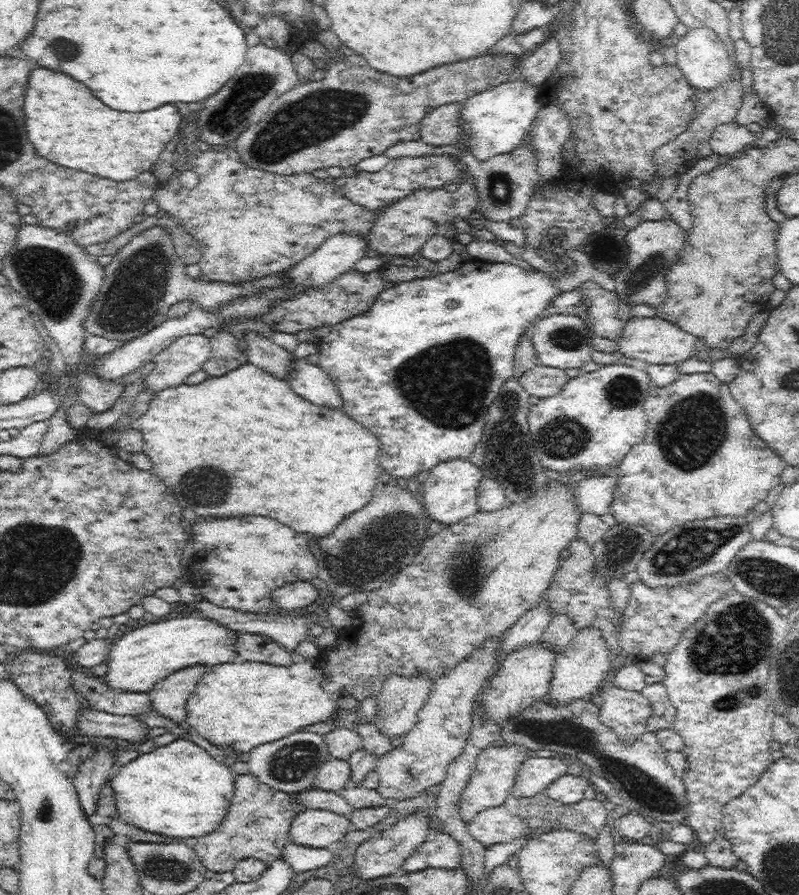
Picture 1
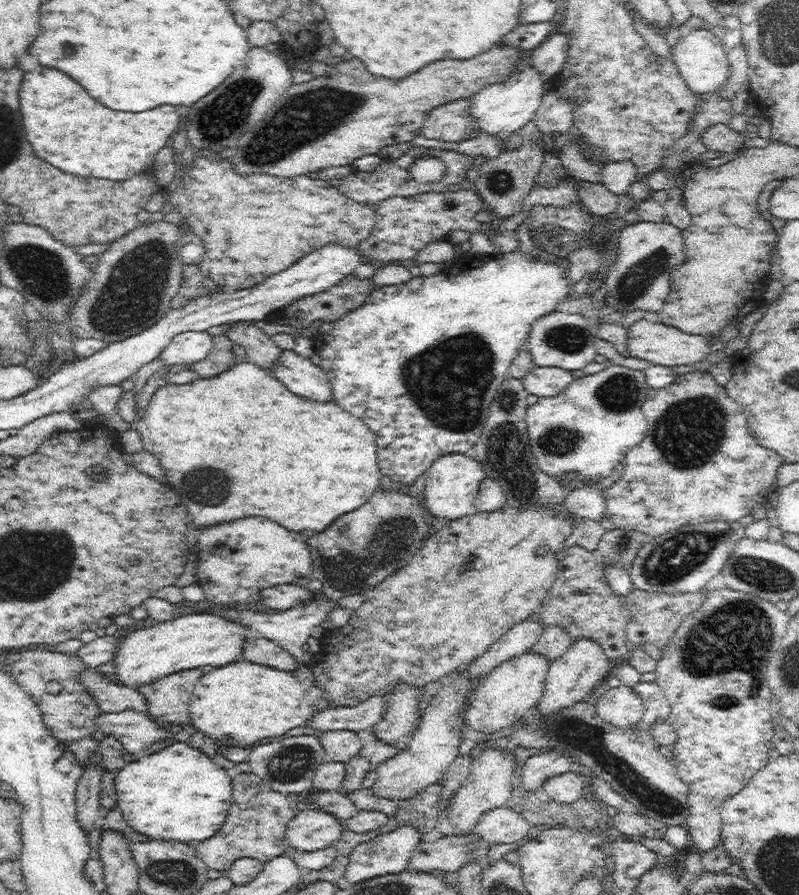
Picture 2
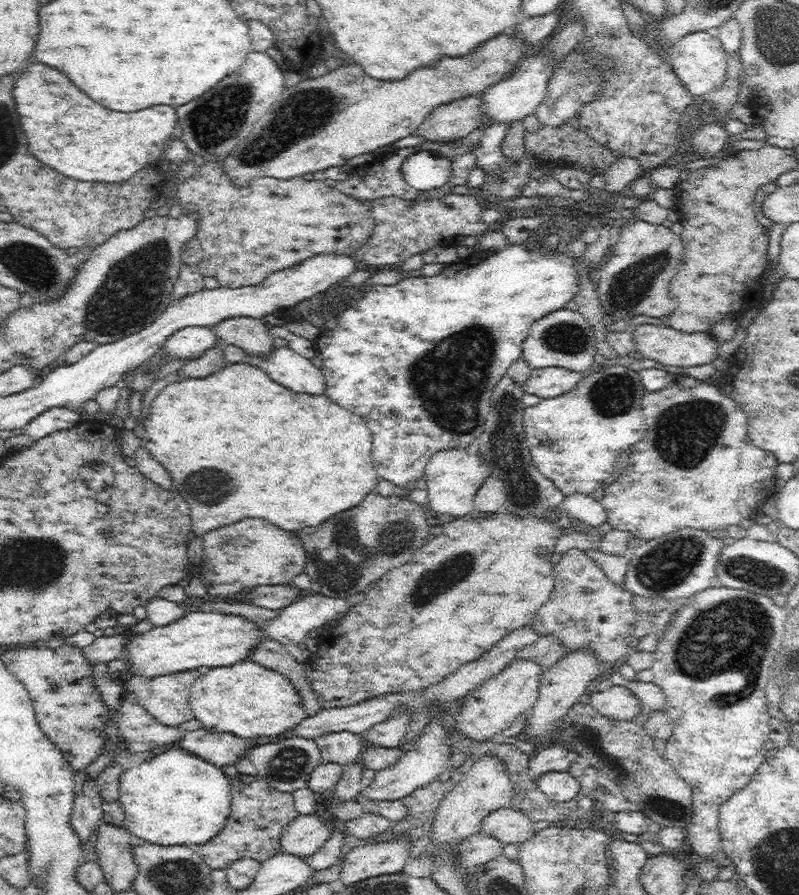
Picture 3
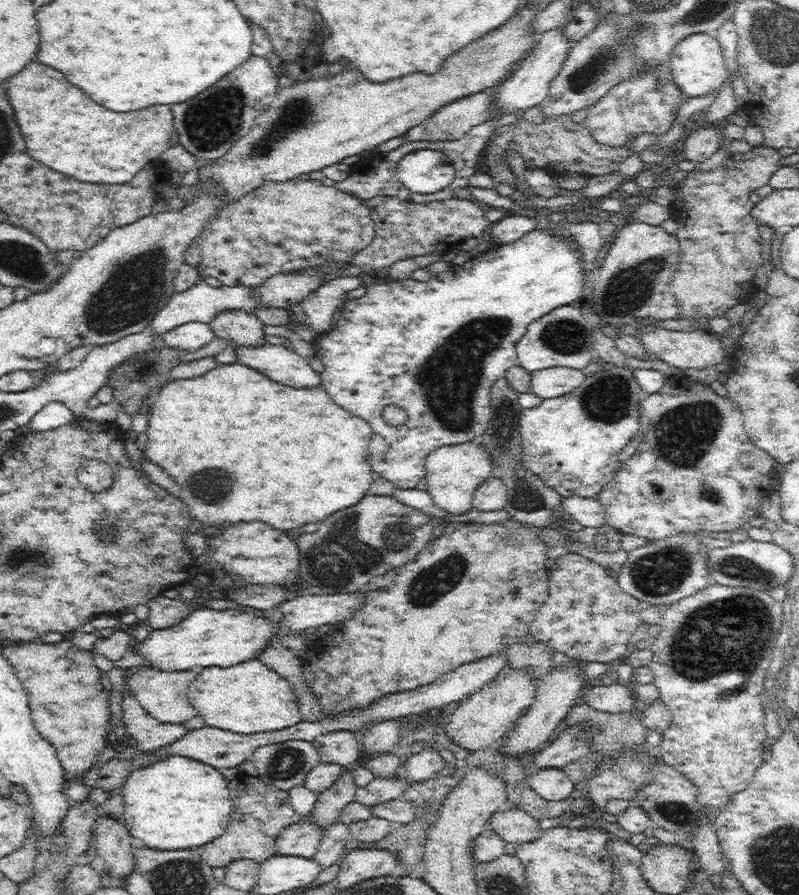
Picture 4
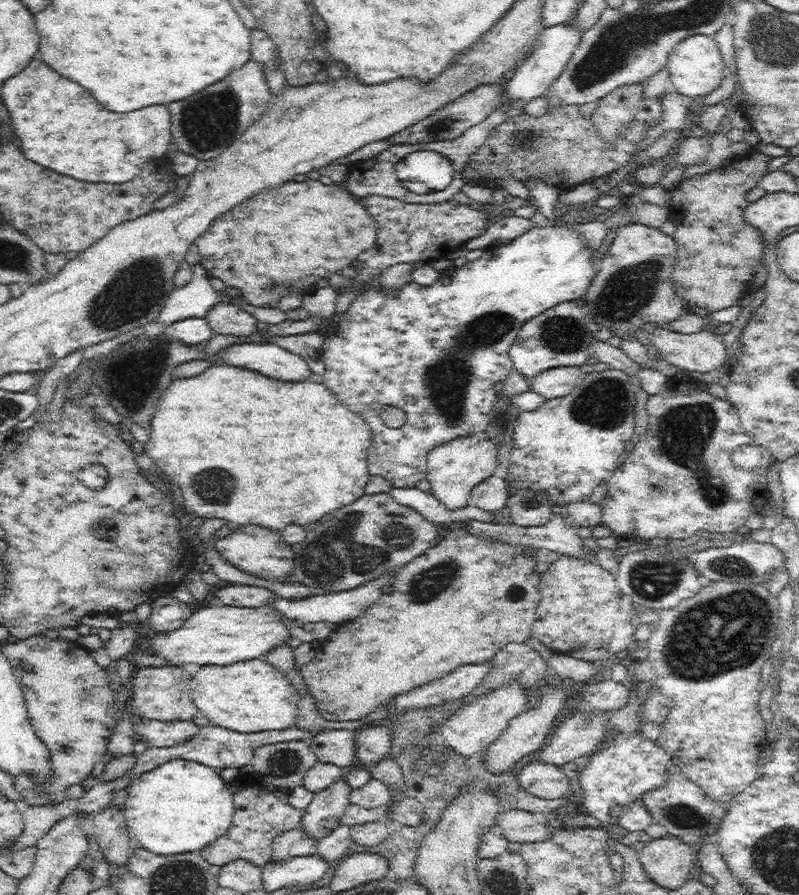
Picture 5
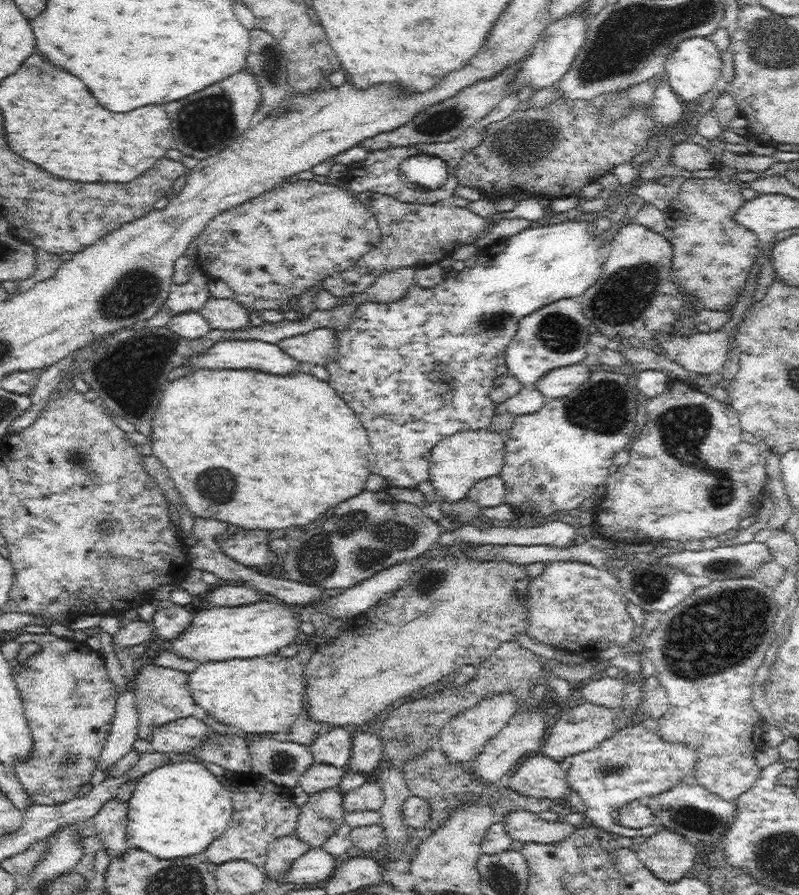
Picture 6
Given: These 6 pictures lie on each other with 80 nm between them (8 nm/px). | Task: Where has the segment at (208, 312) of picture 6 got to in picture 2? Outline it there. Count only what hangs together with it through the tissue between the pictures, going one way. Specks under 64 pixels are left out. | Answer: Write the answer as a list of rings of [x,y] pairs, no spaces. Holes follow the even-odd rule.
[[[253,321],[234,322],[224,333],[233,344],[245,348],[246,360],[269,370],[276,366],[283,350],[273,342]]]

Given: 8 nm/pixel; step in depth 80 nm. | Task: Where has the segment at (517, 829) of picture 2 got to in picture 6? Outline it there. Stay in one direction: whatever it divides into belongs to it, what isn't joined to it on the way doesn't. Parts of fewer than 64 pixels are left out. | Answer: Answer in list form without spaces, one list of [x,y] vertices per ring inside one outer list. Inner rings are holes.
[[[526,810],[511,812],[503,820],[512,840],[523,843],[555,843],[577,830],[562,817],[557,821],[544,821],[538,813]]]

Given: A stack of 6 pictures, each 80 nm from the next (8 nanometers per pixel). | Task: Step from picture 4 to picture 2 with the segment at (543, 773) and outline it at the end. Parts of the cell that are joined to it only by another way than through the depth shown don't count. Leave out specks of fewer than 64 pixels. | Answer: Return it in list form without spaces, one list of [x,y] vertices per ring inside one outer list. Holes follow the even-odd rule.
[[[568,771],[558,776],[548,778],[542,787],[543,792],[558,803],[571,806],[571,803],[582,799],[586,792],[586,777],[582,774],[576,774]]]

